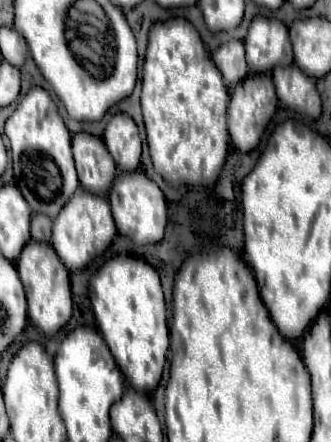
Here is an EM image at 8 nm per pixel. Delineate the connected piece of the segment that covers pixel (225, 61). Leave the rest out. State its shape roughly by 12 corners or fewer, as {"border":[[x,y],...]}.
{"border":[[230,39],[212,51],[228,87],[248,75],[244,43]]}

